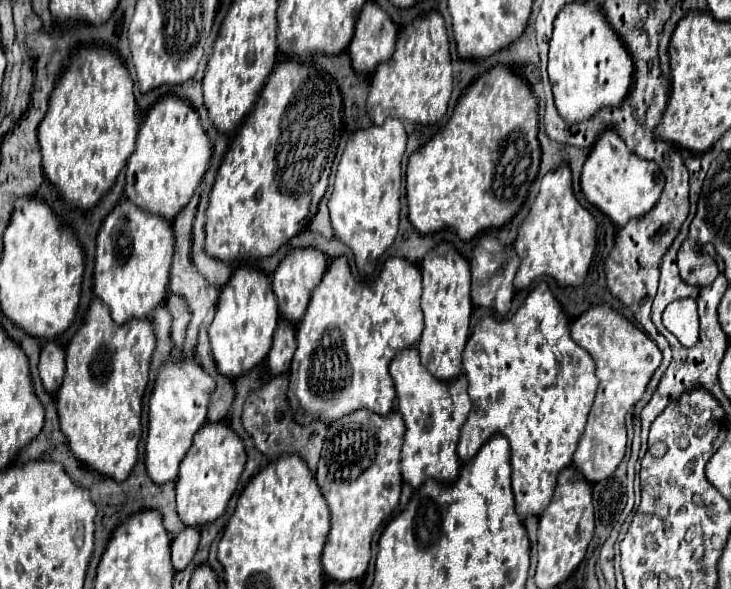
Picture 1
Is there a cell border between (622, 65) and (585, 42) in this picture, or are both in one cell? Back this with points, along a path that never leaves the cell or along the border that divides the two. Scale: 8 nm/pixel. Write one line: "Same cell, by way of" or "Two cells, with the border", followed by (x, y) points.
Same cell, by way of (614, 56)

